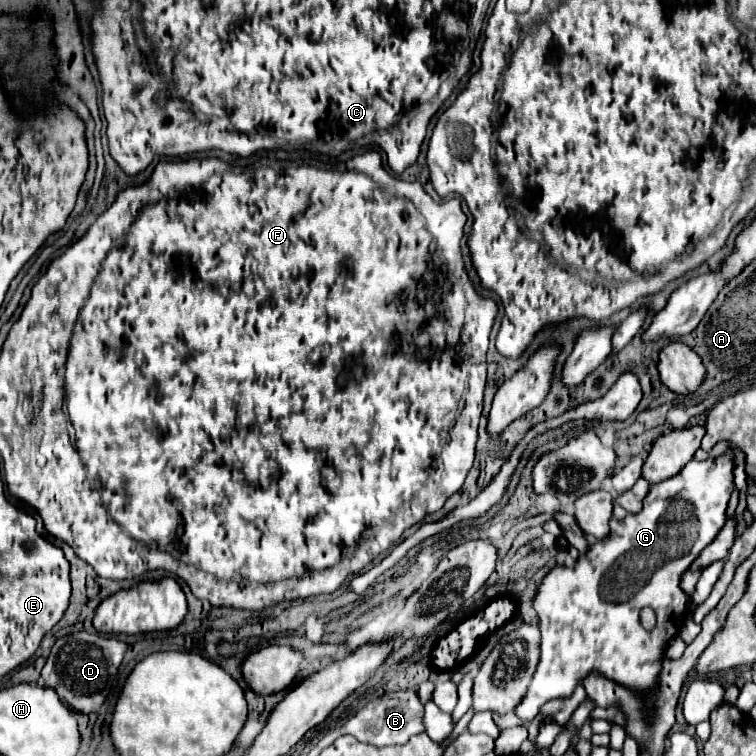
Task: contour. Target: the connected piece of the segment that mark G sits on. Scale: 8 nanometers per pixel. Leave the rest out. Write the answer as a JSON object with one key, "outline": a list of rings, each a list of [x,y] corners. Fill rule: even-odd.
{"outline":[[[724,454],[708,460],[690,460],[676,476],[660,484],[652,484],[644,506],[638,514],[628,514],[616,526],[616,518],[610,520],[610,536],[590,545],[574,566],[554,566],[540,582],[534,596],[534,610],[540,620],[542,632],[542,656],[530,688],[518,704],[516,714],[524,720],[532,720],[542,704],[572,696],[574,688],[582,680],[596,672],[632,692],[644,700],[652,700],[658,692],[658,680],[662,670],[664,650],[670,640],[678,634],[678,622],[686,614],[690,604],[690,594],[680,588],[681,576],[692,562],[700,556],[702,548],[714,540],[726,522],[728,500],[734,492],[734,458]],[[650,606],[656,612],[658,624],[652,632],[644,630],[640,624],[640,610]]]}

